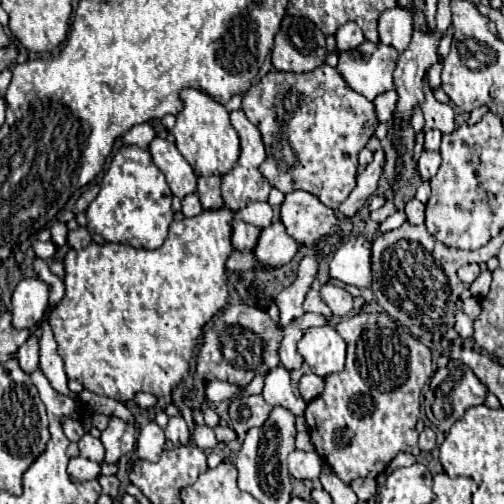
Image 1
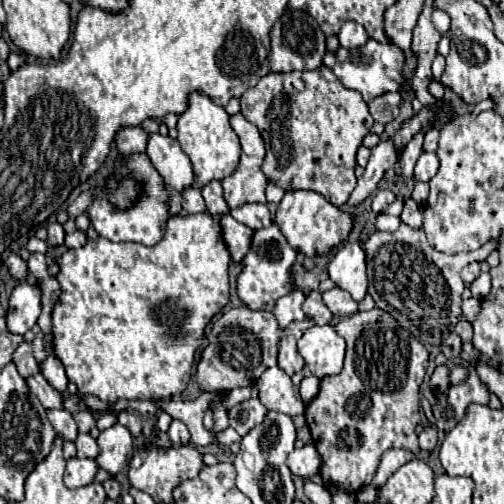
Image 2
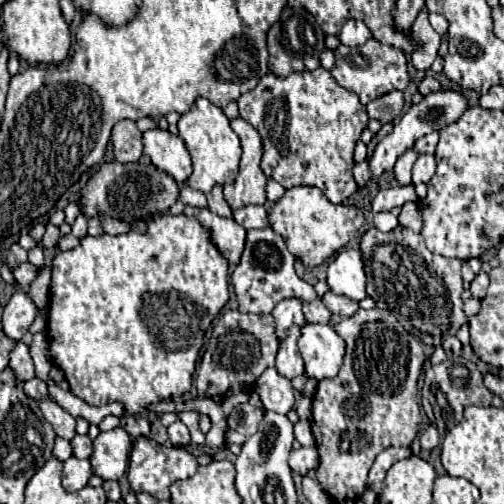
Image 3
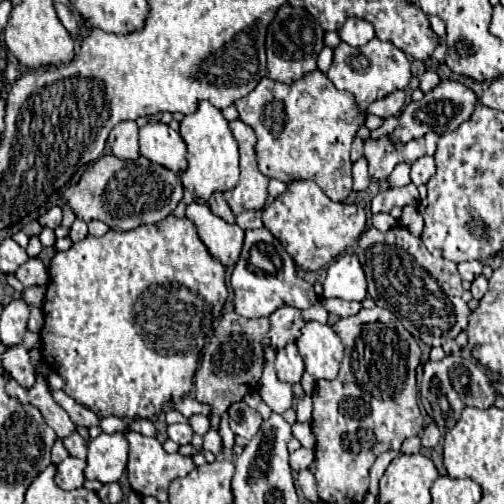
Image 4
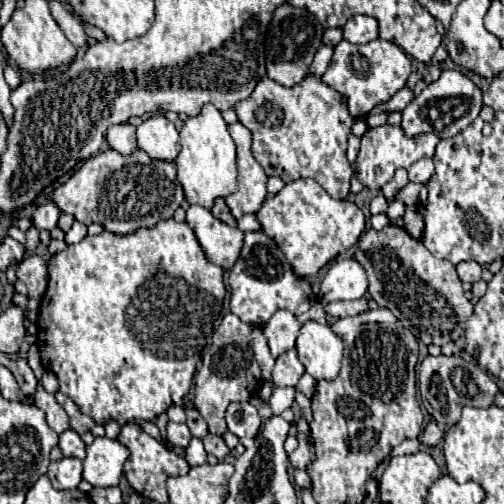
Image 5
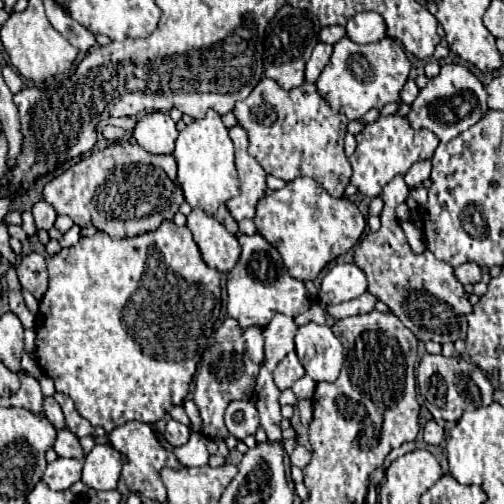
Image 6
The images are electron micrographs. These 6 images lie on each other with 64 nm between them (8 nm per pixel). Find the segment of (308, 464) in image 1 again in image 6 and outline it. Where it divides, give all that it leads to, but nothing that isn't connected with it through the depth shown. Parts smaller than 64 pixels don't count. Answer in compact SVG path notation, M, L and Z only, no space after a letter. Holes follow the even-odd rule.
M298 444L298 446L294 448L294 452L290 454L290 462L292 462L294 466L298 466L298 468L304 468L304 466L310 462L310 458L312 458L310 450L308 450L306 446L302 446L302 444Z

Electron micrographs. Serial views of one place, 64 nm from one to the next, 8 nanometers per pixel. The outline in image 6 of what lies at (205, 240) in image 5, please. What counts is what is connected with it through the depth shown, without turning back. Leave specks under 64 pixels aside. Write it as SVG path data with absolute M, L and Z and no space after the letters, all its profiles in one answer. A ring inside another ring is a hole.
M196 208L188 216L186 226L194 234L194 242L200 248L202 260L210 268L216 268L218 272L230 272L236 266L240 258L240 244L220 222Z

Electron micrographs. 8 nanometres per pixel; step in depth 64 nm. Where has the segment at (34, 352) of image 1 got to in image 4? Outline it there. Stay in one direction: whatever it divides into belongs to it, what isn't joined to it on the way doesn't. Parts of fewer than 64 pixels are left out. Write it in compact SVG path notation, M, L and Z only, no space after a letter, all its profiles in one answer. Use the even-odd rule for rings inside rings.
M22 344L16 348L8 348L2 354L2 366L22 388L30 390L34 386L34 368L30 364L28 350Z

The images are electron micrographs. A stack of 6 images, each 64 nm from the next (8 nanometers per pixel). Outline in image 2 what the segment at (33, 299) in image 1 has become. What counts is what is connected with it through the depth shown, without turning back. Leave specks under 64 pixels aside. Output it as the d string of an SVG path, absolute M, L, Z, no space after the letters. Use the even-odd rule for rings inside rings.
M22 282L14 288L8 310L6 310L6 326L12 334L26 334L40 316L40 288L36 284Z

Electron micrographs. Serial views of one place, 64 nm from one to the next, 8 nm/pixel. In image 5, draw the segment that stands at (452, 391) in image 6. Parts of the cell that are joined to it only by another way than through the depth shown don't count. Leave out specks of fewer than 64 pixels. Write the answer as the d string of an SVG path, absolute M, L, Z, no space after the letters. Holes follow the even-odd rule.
M426 356L420 364L418 386L422 398L428 402L428 412L444 430L460 420L464 406L488 408L494 404L494 396L498 392L498 386L484 370L480 370L474 362L462 360L460 356Z

